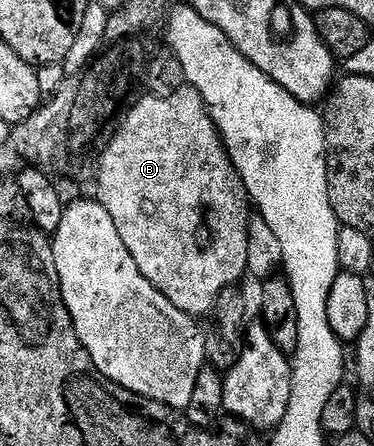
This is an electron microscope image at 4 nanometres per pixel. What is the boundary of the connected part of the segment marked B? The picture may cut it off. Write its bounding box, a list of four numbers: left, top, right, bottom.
[94,87,250,319]

